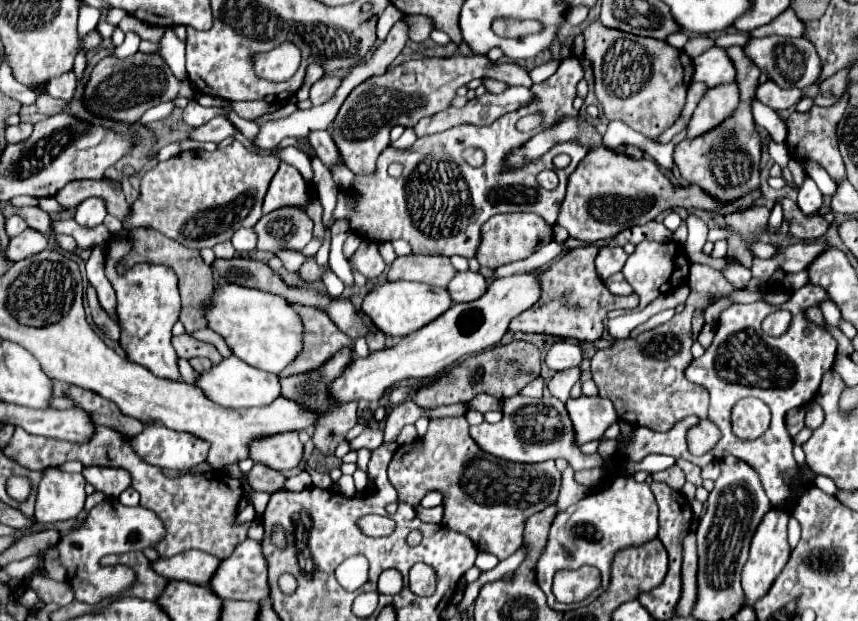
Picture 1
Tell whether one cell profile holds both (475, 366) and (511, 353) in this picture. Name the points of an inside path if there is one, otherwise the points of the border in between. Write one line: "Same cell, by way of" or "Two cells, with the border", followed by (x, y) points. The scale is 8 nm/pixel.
Same cell, by way of (492, 356)

